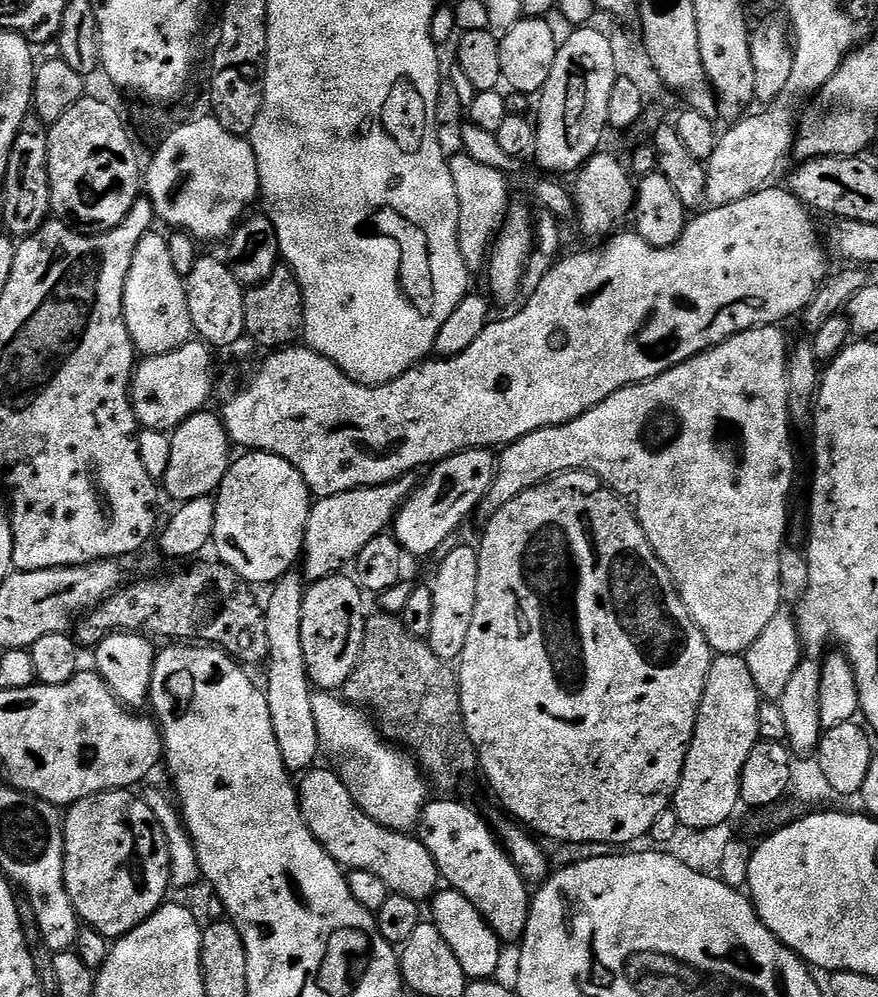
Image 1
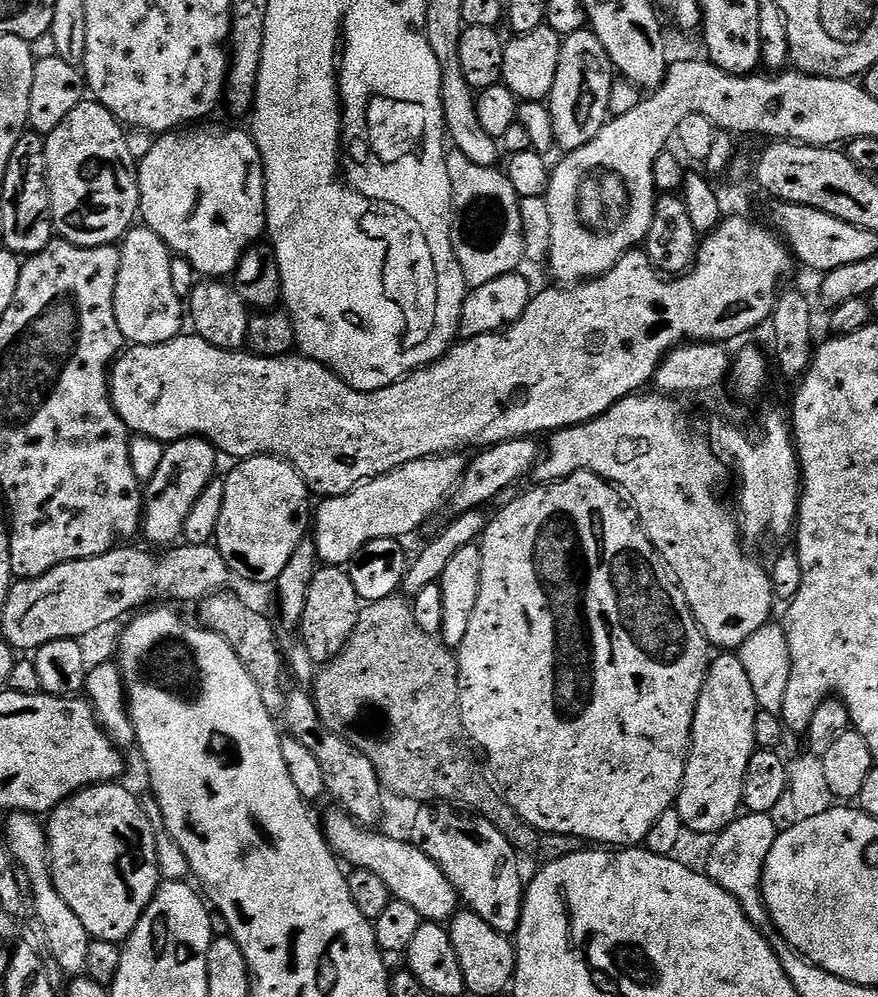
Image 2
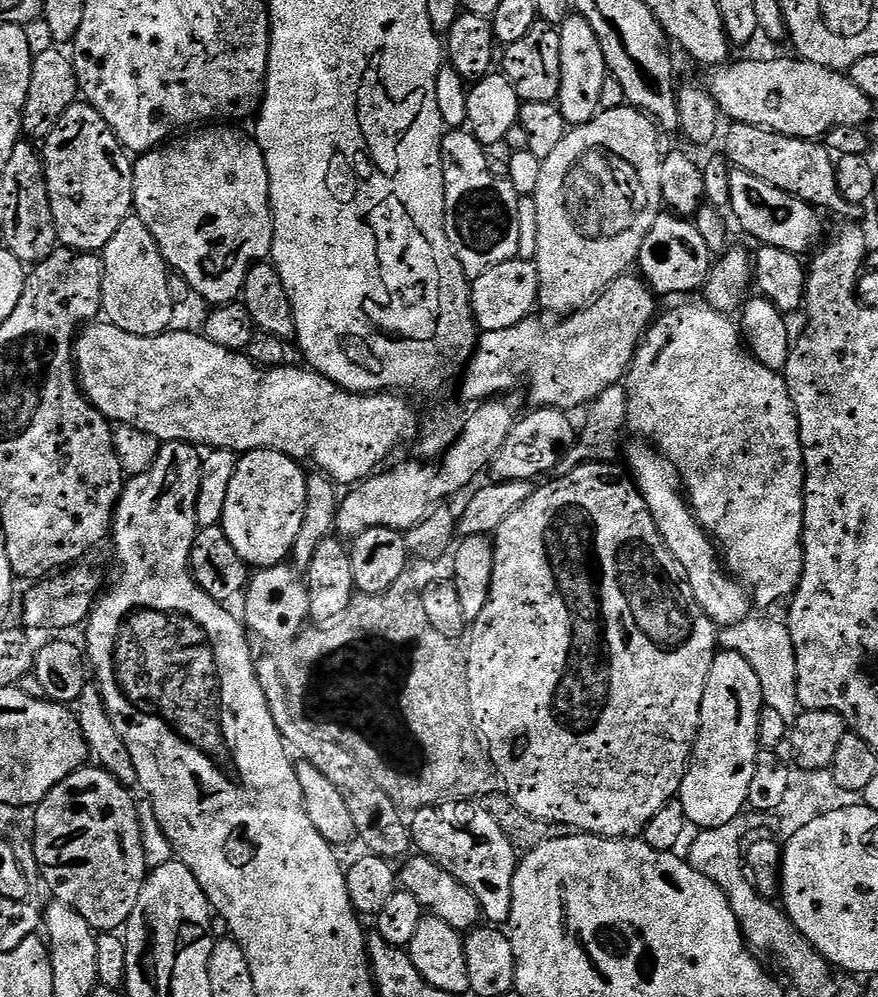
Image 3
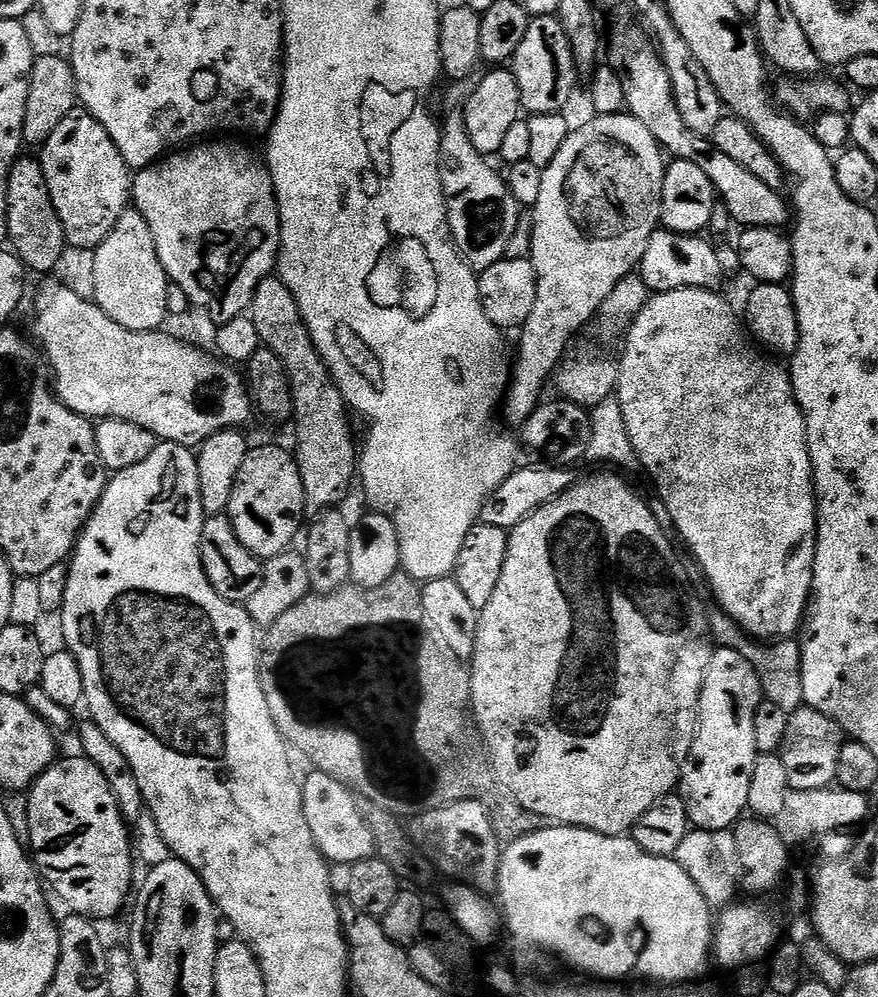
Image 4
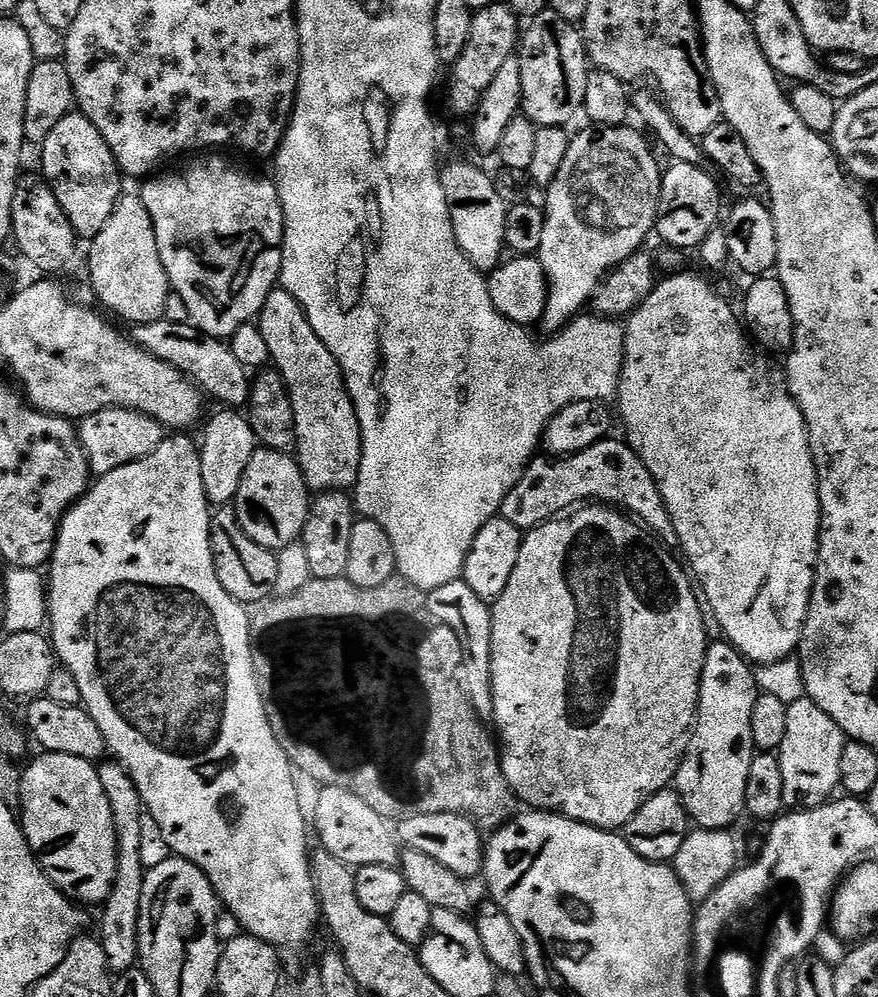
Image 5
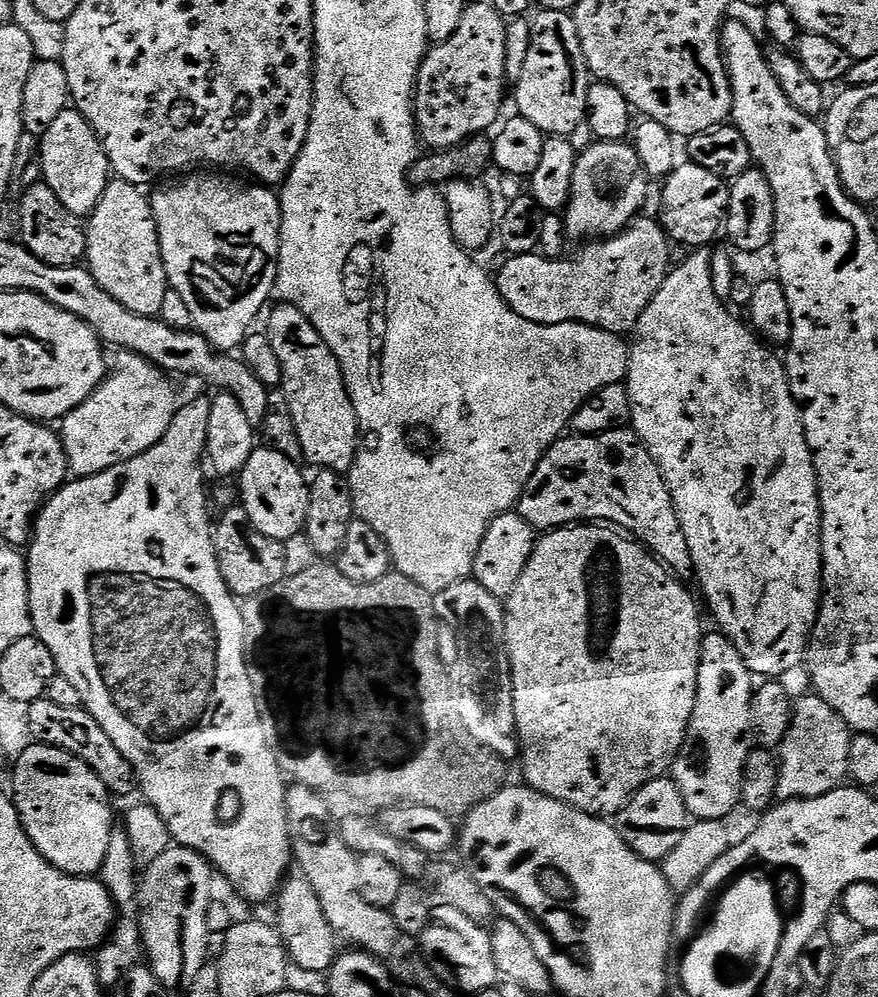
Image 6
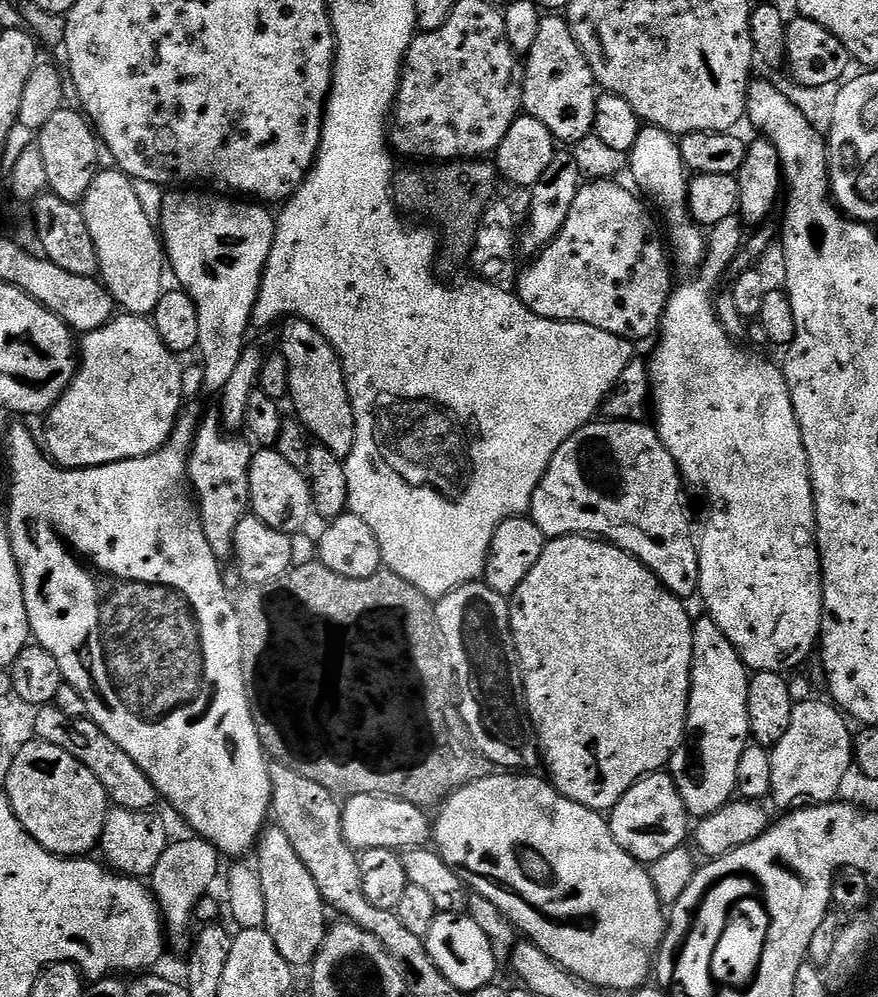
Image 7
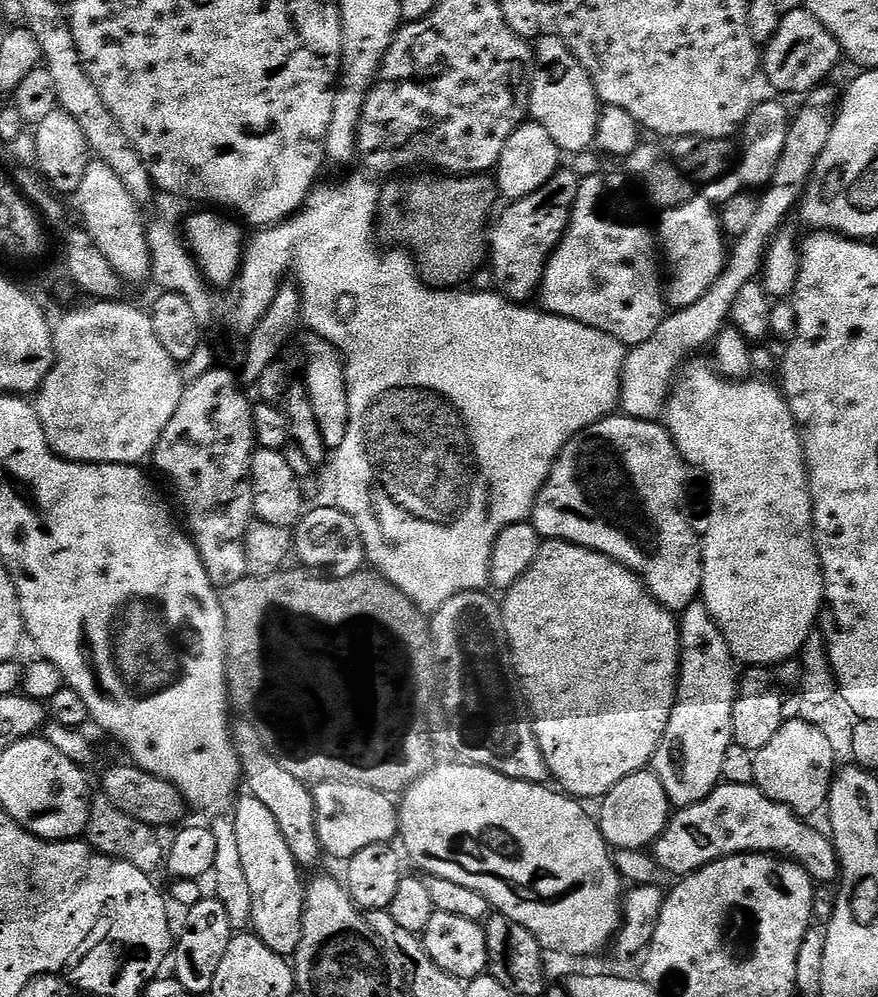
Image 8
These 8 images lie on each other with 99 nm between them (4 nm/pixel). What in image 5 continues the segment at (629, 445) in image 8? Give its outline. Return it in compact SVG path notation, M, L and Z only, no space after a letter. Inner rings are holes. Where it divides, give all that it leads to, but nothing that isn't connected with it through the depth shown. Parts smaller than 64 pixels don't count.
M605 438L569 456L533 459L524 469L522 478L506 494L499 515L506 522L514 522L514 526L521 530L531 530L559 517L573 506L580 506L585 502L599 502L631 514L661 541L675 541L676 531L650 470L642 466L642 458L634 454L627 442L623 439L612 439Z

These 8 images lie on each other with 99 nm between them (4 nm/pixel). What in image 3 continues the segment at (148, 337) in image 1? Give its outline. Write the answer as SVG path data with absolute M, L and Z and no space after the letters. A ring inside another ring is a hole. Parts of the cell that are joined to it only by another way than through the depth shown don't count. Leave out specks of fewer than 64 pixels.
M133 214L118 226L114 238L102 250L104 277L102 278L102 312L107 323L130 334L161 336L172 324L174 301L168 278L170 269L160 252L154 234Z

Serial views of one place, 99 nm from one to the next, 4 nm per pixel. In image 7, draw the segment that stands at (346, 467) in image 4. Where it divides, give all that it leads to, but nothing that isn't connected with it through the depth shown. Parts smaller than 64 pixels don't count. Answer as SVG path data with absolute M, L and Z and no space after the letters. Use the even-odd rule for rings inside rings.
M288 318L279 328L278 350L286 358L286 366L290 366L288 396L292 400L293 410L296 411L293 412L295 419L299 420L304 431L319 447L330 450L330 454L346 458L354 446L356 423L340 355L318 329L310 326L310 322Z

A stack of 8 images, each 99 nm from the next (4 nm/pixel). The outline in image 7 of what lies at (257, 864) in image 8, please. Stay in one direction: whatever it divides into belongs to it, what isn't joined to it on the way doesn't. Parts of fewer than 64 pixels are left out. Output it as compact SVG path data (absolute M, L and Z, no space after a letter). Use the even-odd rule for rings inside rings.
M278 826L265 827L260 833L254 849L255 856L254 867L261 878L263 897L266 900L264 927L270 938L274 938L278 954L282 954L288 964L311 965L330 924L329 921L324 921L326 905L314 878L310 878L310 870L306 870L302 858L298 858L298 850L290 846L290 838L286 838L286 834Z

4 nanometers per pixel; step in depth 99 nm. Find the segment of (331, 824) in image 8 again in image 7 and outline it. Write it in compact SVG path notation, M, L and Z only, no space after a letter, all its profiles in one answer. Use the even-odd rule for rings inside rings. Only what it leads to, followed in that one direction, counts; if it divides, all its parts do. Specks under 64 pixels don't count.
M358 793L343 801L340 817L344 840L353 850L365 848L423 848L433 839L434 824L429 813L416 804L399 800L393 796L374 793Z

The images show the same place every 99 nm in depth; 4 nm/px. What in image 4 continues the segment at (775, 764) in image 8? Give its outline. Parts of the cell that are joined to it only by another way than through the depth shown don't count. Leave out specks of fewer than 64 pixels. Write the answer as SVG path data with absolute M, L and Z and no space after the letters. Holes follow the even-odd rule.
M801 706L791 713L786 726L786 738L778 753L786 766L789 789L804 792L829 787L836 779L838 754L845 742L845 733L826 714L807 706Z

